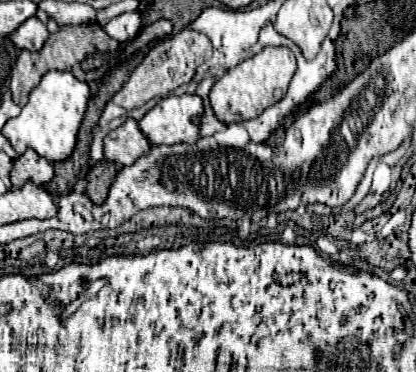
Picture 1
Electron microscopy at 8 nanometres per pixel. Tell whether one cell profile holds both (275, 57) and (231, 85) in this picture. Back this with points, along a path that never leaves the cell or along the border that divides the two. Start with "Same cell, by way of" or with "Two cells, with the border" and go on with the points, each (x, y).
Same cell, by way of (258, 76)

